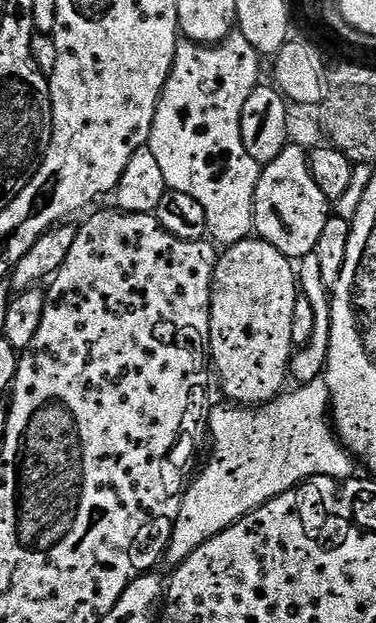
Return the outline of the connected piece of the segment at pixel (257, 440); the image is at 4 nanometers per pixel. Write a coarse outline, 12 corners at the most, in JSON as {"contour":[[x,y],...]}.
{"contour":[[327,377],[261,409],[211,410],[210,461],[166,552],[311,477],[351,480]]}

